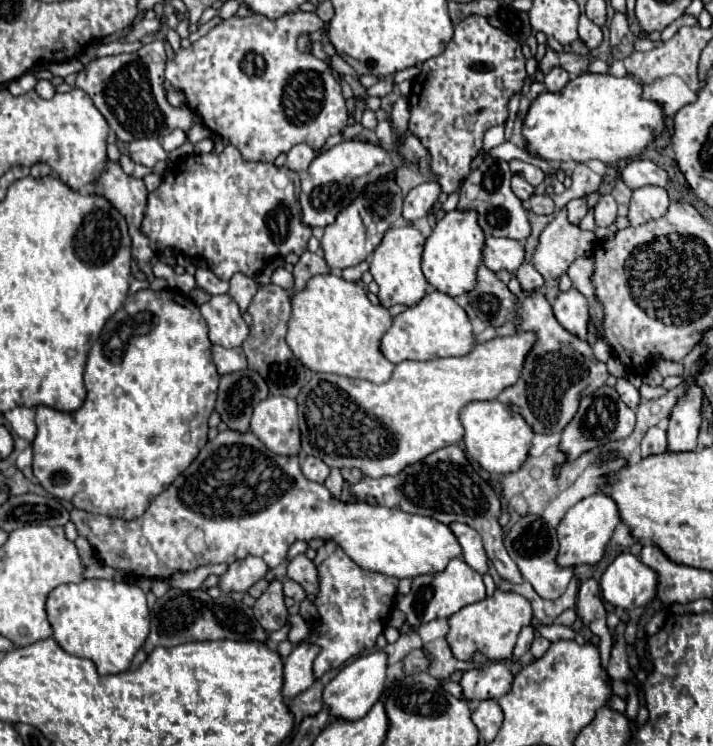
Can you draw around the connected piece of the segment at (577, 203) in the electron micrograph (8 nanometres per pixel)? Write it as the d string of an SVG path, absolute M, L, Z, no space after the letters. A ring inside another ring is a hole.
M579 198L579 200L571 200L569 204L567 204L567 212L569 212L569 222L571 224L575 224L575 226L579 226L579 222L583 220L583 216L587 214L587 202L585 202L585 198Z

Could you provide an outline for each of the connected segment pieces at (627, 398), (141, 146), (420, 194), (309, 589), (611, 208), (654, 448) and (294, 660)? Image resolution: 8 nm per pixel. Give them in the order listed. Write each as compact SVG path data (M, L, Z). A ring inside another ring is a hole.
M619 378L619 380L617 380L615 390L617 390L617 394L623 398L623 402L625 402L629 408L633 408L633 410L637 408L637 404L639 404L641 396L639 396L639 390L637 390L629 380Z
M155 138L131 142L129 156L135 164L143 164L143 166L155 166L159 160L167 160L167 152Z
M437 182L419 184L417 188L413 188L407 194L407 198L403 202L403 218L407 222L411 222L411 224L415 224L417 220L425 218L431 212L433 204L437 202L439 194L441 194L441 188L439 188Z
M299 554L287 562L287 576L291 580L299 582L305 588L307 598L313 600L313 596L317 592L317 568L305 554Z
M603 194L593 212L595 212L595 224L597 226L613 224L615 218L617 218L617 204L615 204L613 196L611 194Z
M653 426L647 430L647 434L641 440L641 456L651 456L667 450L667 432L659 426Z
M301 642L295 646L291 656L285 660L285 674L283 674L283 698L285 702L291 702L297 694L305 692L313 682L313 660L317 656L319 648L315 644Z

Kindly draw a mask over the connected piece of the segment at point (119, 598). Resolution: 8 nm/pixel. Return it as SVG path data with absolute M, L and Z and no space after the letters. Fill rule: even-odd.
M81 580L77 584L61 584L49 594L45 610L57 644L73 656L91 660L99 674L125 672L149 634L145 592L127 582Z

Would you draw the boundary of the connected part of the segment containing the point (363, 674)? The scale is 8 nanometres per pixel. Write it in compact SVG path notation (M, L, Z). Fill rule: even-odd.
M381 650L359 656L357 660L345 664L323 690L323 704L329 708L329 716L333 720L341 718L347 722L363 718L385 690L385 670L387 670L387 656Z

